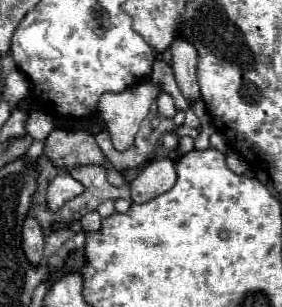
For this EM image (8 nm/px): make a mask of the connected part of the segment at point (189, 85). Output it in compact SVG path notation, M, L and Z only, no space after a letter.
M175 37L171 45L173 55L173 73L177 79L177 85L185 99L193 103L199 99L199 85L197 85L197 49L193 43L187 43L181 37Z

